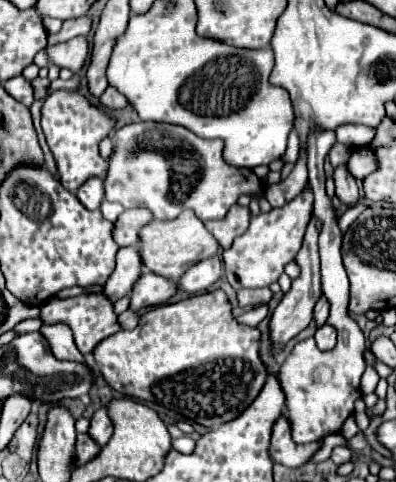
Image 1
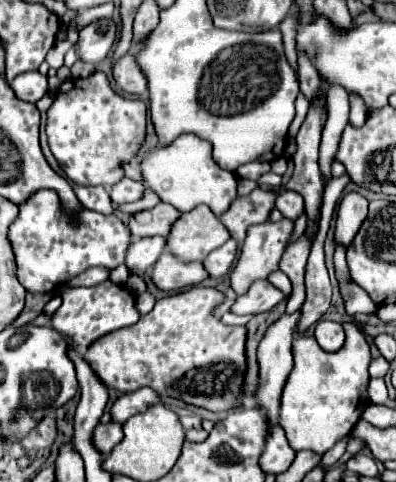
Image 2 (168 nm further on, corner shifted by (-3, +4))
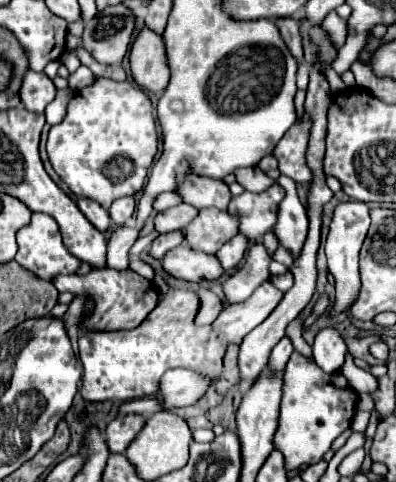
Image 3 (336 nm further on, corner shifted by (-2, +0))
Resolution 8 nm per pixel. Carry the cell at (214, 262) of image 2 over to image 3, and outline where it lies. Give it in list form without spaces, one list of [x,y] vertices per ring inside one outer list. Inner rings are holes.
[[[236,234],[232,240],[228,240],[216,254],[222,268],[230,270],[230,268],[238,266],[240,260],[244,258],[244,252],[248,250],[248,246],[250,246],[250,240],[246,236],[242,236],[242,234]]]

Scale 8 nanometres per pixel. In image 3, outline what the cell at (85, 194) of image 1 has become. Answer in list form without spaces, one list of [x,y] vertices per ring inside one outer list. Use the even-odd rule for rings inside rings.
[[[78,198],[78,208],[82,210],[82,214],[104,234],[110,226],[110,216],[108,212],[100,206],[100,204],[94,204],[92,200],[84,200],[84,198]]]

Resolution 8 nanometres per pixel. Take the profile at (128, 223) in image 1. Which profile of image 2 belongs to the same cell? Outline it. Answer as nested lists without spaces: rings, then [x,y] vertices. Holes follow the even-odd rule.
[[[157,204],[151,210],[141,210],[137,214],[133,214],[129,218],[129,230],[133,238],[145,238],[145,236],[165,236],[169,234],[169,226],[171,222],[175,222],[175,218],[181,212],[177,212],[173,206],[169,204]]]

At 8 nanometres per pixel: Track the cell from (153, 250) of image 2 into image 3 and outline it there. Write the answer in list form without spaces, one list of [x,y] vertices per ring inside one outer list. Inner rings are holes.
[[[174,230],[174,232],[166,232],[166,234],[160,234],[154,242],[152,242],[152,248],[150,248],[150,254],[154,258],[164,258],[164,254],[168,250],[172,250],[174,246],[182,244],[184,242],[184,232],[182,230]]]

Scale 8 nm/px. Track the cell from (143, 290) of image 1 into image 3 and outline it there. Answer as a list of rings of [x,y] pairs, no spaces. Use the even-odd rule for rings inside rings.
[[[186,242],[168,250],[168,254],[162,258],[162,266],[172,276],[190,282],[216,280],[224,274],[224,268],[214,254],[192,250]]]

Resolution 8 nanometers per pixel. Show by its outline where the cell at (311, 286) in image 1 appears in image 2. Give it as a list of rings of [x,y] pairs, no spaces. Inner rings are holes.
[[[301,310],[293,312],[293,314],[283,314],[279,320],[275,320],[263,340],[259,342],[259,348],[257,348],[257,360],[259,360],[259,388],[255,392],[257,396],[257,406],[261,410],[265,410],[265,414],[269,416],[269,420],[273,416],[279,414],[279,400],[281,400],[281,390],[283,390],[283,384],[285,384],[285,378],[289,376],[291,368],[293,368],[293,354],[291,354],[291,342],[297,334],[297,324],[299,324],[299,318],[301,318]]]

